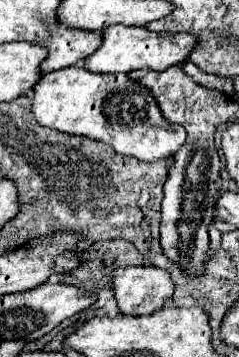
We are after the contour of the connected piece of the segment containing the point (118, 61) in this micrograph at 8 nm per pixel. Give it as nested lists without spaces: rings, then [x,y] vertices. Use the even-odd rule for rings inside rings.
[[[109,26],[103,32],[103,46],[91,54],[85,60],[85,68],[91,72],[99,72],[99,74],[115,74],[115,72],[133,72],[139,68],[149,68],[149,70],[167,70],[169,66],[175,64],[183,64],[189,60],[189,54],[195,50],[197,46],[197,38],[195,34],[169,34],[169,32],[149,32],[147,28],[139,26]]]

